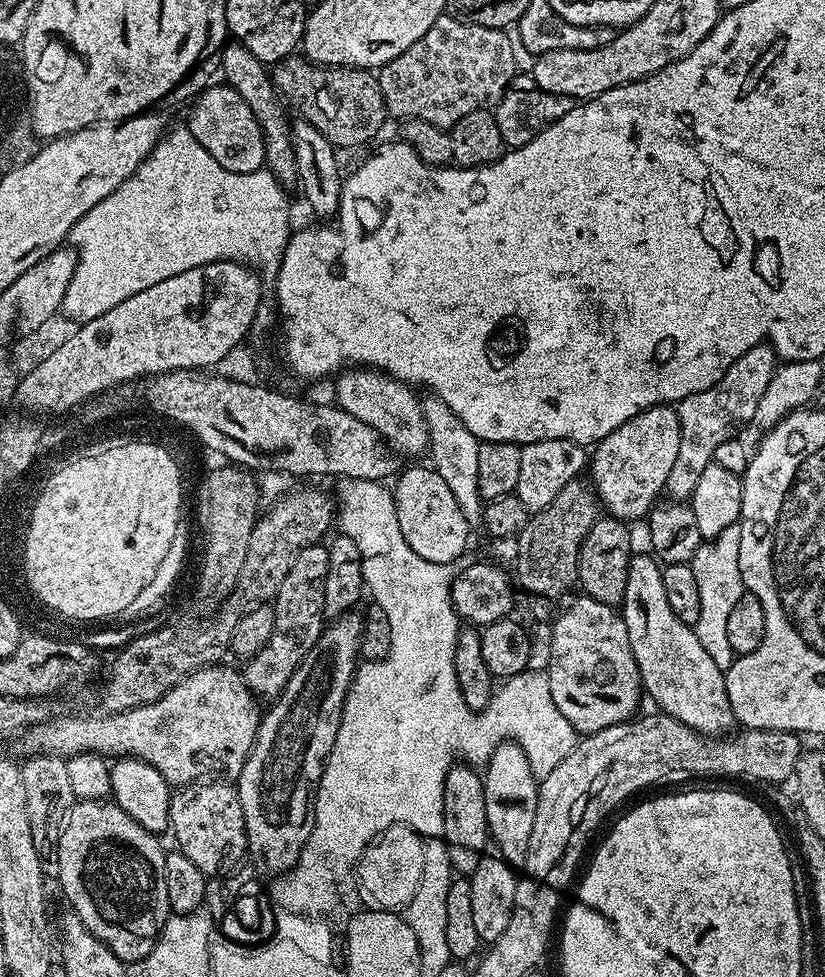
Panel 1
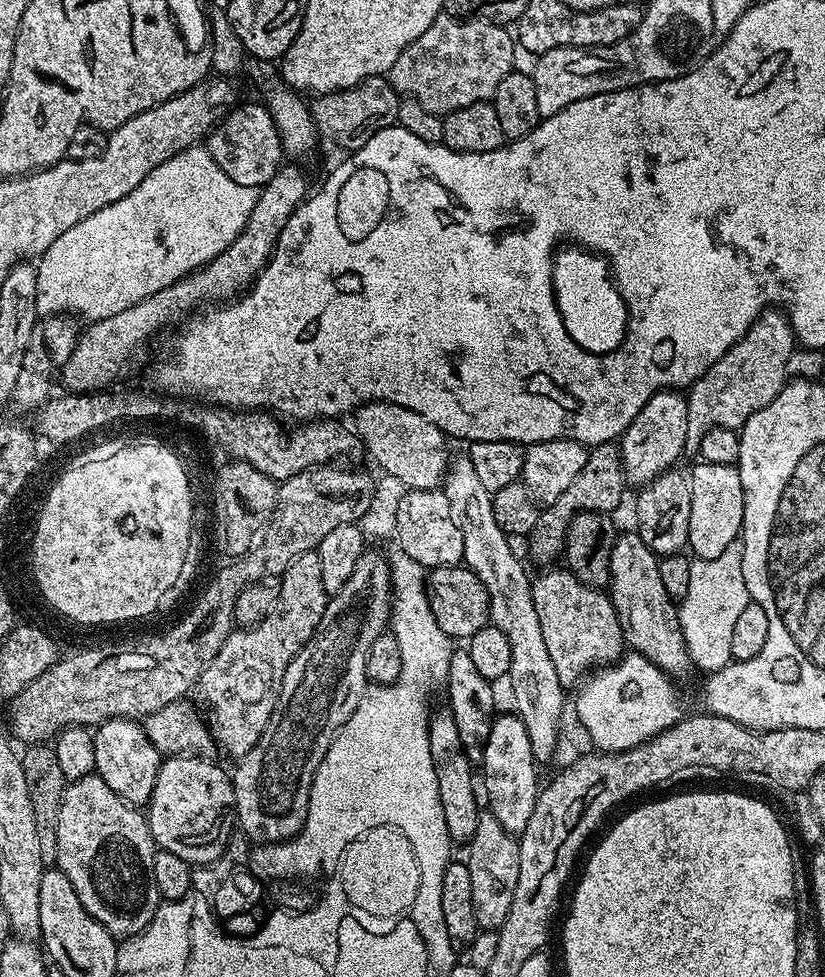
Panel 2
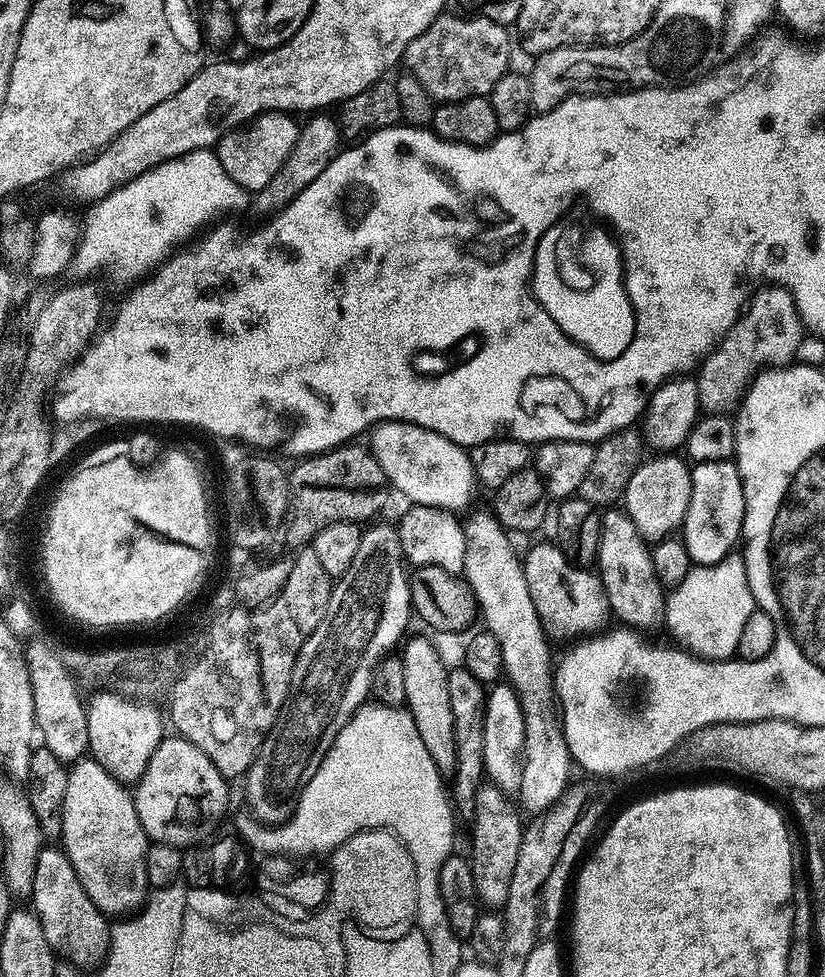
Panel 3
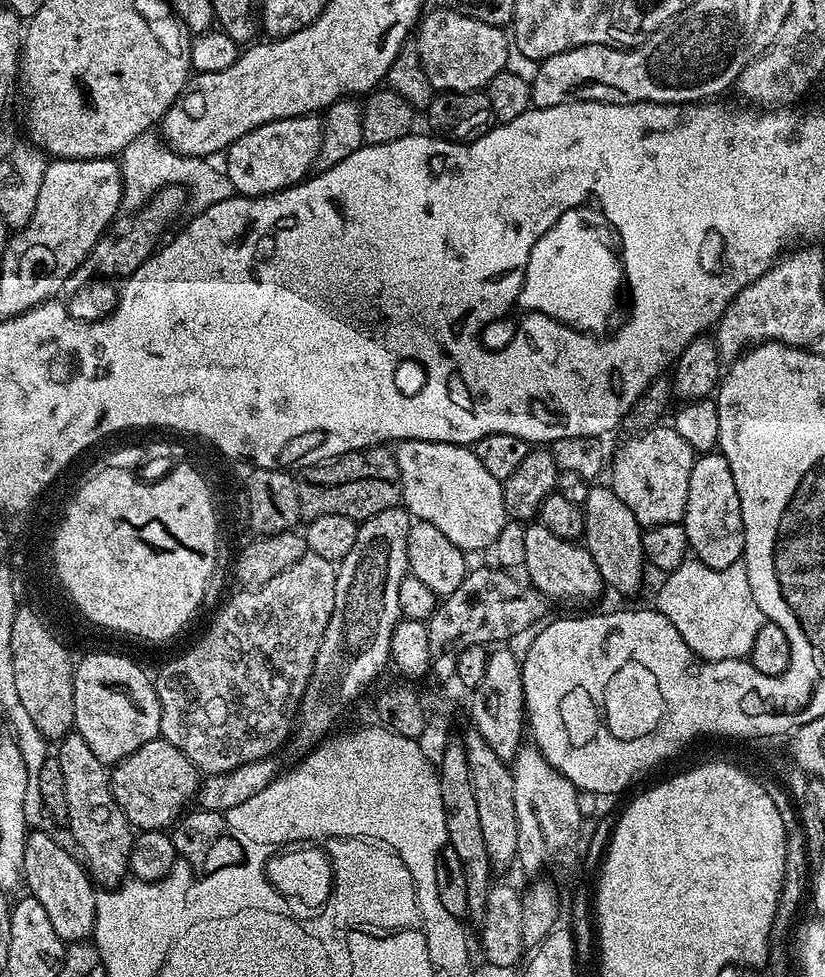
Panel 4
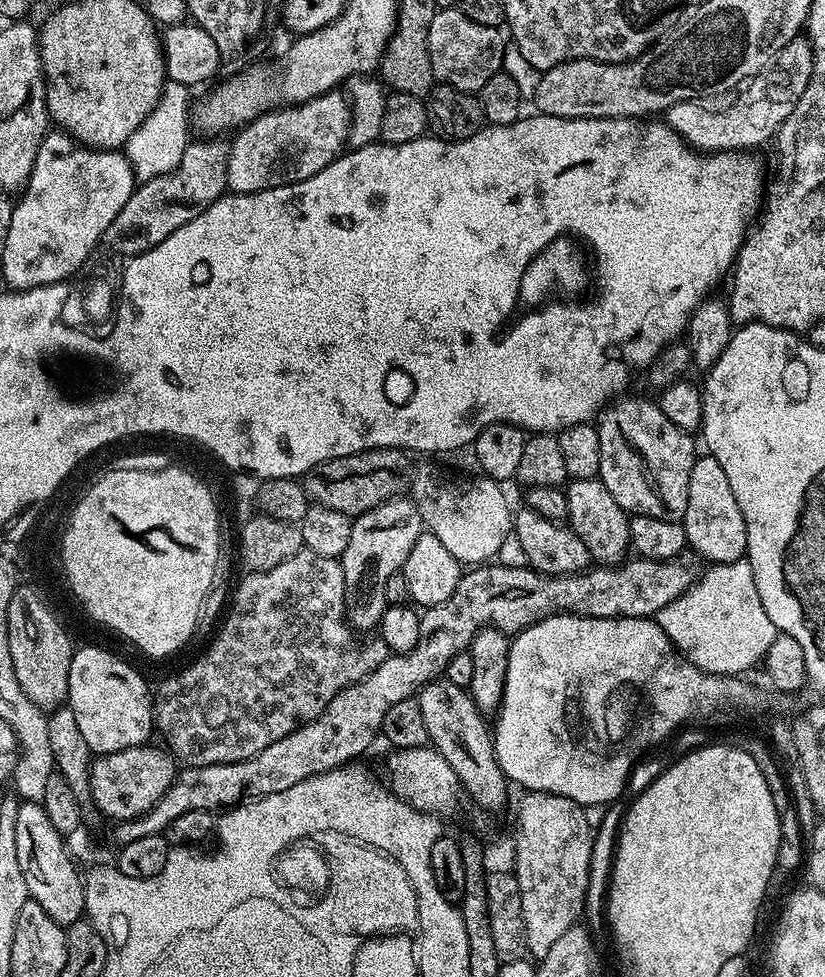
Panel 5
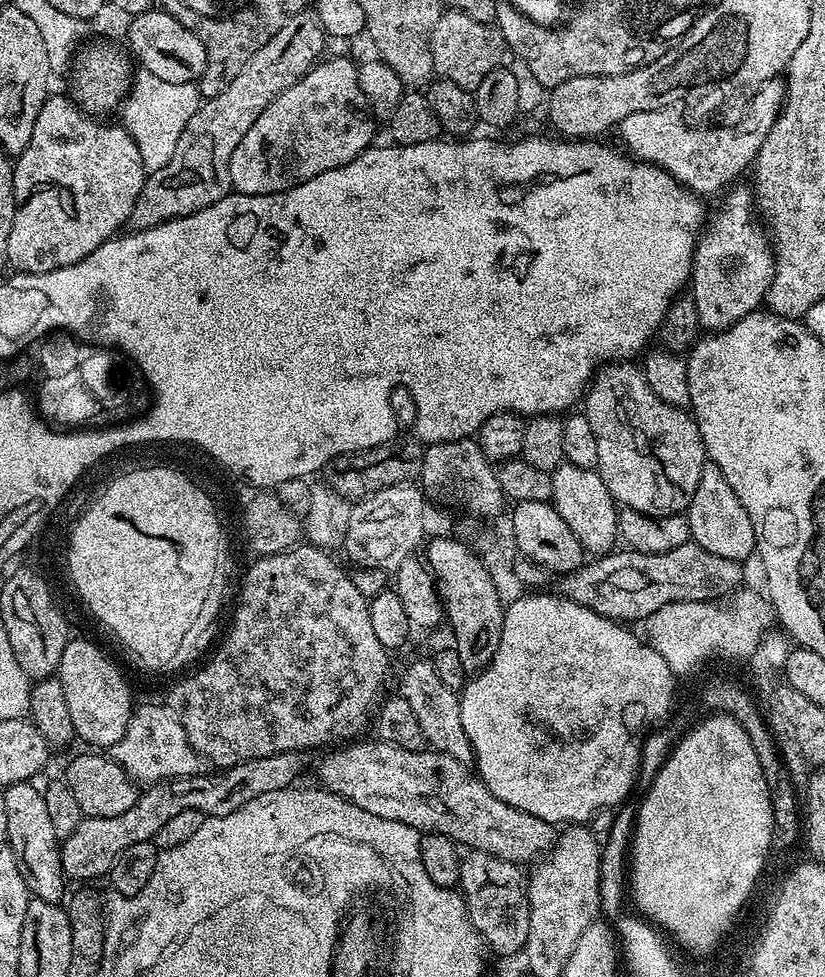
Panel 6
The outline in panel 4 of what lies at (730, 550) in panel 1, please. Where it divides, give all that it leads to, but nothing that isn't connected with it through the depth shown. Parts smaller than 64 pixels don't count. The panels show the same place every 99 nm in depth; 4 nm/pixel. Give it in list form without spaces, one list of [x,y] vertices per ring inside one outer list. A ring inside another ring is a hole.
[[[689,558],[682,566],[663,577],[664,585],[654,601],[655,607],[670,622],[674,622],[674,630],[682,634],[682,642],[690,646],[697,657],[704,662],[737,662],[749,655],[758,636],[758,630],[766,623],[758,602],[754,602],[754,594],[750,590],[750,582],[746,578],[746,566],[743,562],[731,564],[725,568],[711,568],[700,560]]]

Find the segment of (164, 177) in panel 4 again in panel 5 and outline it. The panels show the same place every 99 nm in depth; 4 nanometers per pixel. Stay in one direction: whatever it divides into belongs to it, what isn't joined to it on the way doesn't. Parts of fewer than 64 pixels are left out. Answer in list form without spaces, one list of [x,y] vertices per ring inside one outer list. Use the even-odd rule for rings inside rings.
[[[165,83],[160,92],[158,102],[154,110],[128,136],[128,141],[122,149],[125,156],[128,157],[132,172],[137,181],[143,182],[150,178],[158,178],[162,174],[170,174],[182,162],[182,154],[190,142],[190,92],[187,84]]]

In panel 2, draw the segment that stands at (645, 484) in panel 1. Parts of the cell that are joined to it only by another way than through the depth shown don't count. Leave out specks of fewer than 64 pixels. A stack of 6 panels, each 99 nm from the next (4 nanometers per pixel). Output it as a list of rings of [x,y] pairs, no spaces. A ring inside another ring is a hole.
[[[683,391],[655,392],[635,416],[634,422],[619,437],[620,455],[624,457],[625,479],[632,485],[648,484],[661,473],[675,467],[676,460],[685,453],[688,398]]]

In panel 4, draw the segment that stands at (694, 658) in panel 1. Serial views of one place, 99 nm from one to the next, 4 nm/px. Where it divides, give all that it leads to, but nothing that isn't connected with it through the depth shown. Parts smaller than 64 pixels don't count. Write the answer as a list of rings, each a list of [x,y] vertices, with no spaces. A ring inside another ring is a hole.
[[[611,487],[592,488],[585,494],[582,499],[582,507],[584,509],[584,535],[582,543],[588,552],[594,558],[594,566],[598,566],[598,574],[602,574],[605,585],[609,589],[613,588],[616,592],[632,592],[644,580],[644,568],[646,569],[646,561],[644,551],[642,550],[642,526],[634,518],[634,514],[630,514],[630,506],[626,506],[626,502],[622,502],[622,498],[618,498],[618,494],[612,492]]]

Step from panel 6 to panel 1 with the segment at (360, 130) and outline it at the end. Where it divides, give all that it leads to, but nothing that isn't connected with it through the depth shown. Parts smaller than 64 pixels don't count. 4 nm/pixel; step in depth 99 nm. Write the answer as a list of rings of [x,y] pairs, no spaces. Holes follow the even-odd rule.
[[[223,82],[213,83],[195,97],[194,103],[186,126],[216,159],[218,166],[235,172],[258,172],[265,167],[264,135],[260,123],[250,106],[242,102],[242,94],[238,94],[236,88]]]

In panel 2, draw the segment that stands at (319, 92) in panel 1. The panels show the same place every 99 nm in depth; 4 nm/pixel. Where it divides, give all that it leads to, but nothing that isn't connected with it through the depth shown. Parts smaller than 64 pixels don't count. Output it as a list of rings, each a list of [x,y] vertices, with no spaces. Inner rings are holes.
[[[372,76],[362,84],[355,84],[341,92],[325,92],[311,101],[313,121],[319,129],[319,135],[326,141],[333,140],[340,148],[355,150],[366,146],[378,130],[390,128],[396,124],[401,95],[396,87],[384,76]]]

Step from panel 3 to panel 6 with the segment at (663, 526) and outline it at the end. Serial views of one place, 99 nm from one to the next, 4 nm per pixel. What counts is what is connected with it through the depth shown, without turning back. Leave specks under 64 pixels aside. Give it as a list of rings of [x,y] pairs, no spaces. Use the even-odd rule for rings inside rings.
[[[609,362],[592,377],[583,397],[582,415],[590,422],[590,427],[594,429],[594,438],[598,438],[598,466],[596,471],[599,472],[602,482],[606,482],[606,490],[610,490],[612,499],[616,501],[621,509],[629,508],[635,512],[641,512],[647,516],[679,516],[687,513],[690,502],[694,498],[694,490],[698,490],[698,478],[702,478],[702,470],[706,463],[706,453],[702,434],[698,430],[695,419],[687,411],[680,408],[674,408],[662,402],[654,390],[646,382],[643,371],[639,367],[635,368],[632,362]]]

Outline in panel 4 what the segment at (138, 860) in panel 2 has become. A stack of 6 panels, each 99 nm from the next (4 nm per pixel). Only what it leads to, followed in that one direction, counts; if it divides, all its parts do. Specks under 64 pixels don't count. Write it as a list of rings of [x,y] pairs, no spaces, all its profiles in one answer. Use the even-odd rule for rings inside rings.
[[[74,730],[59,741],[57,748],[60,749],[55,749],[54,759],[62,766],[62,779],[66,782],[66,827],[76,839],[79,855],[93,881],[100,886],[119,885],[129,875],[134,829],[114,798],[109,769],[86,746],[86,738]]]

